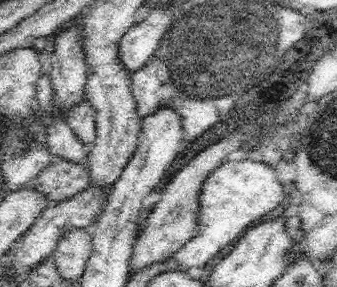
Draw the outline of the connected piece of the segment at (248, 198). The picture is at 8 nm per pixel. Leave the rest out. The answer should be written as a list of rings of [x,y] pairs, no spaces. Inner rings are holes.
[[[223,161],[203,182],[199,203],[199,225],[196,237],[193,237],[175,256],[180,269],[205,268],[208,261],[239,235],[244,234],[254,221],[275,210],[285,199],[283,186],[277,180],[275,167],[264,161]]]

